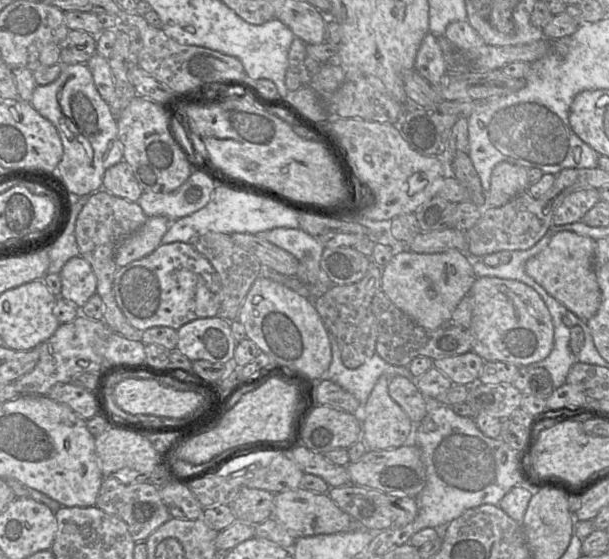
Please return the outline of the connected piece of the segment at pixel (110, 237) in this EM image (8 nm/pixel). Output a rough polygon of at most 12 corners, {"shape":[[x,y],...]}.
{"shape":[[104,189],[75,223],[91,266],[103,321],[127,339],[137,331],[118,307],[118,245],[148,219],[137,202]]}

